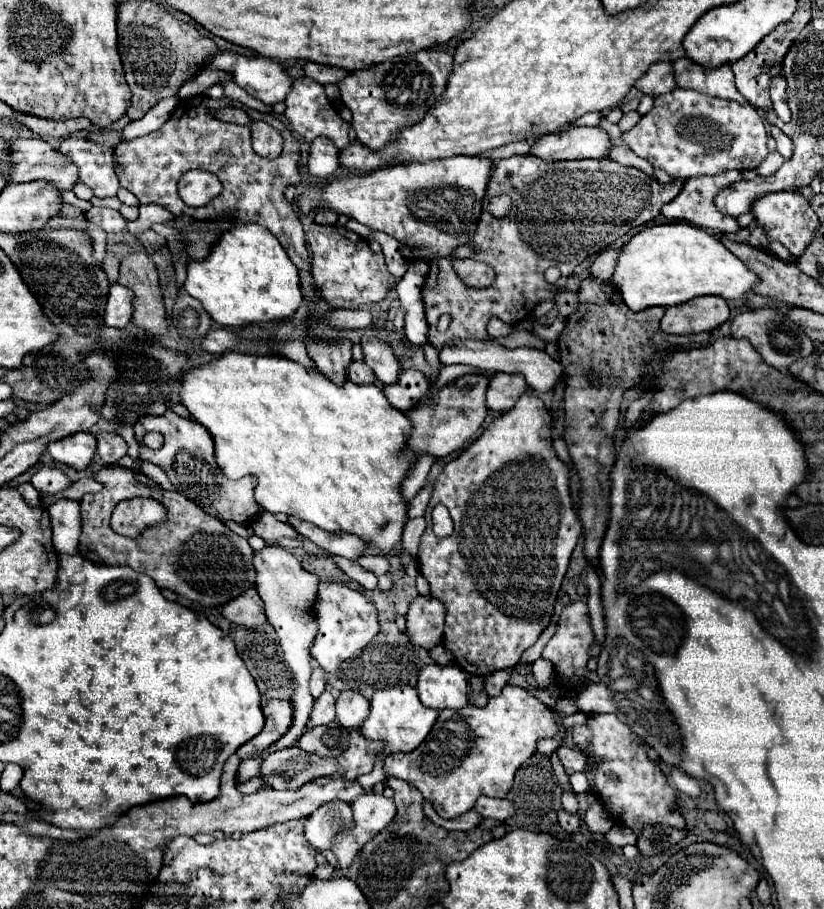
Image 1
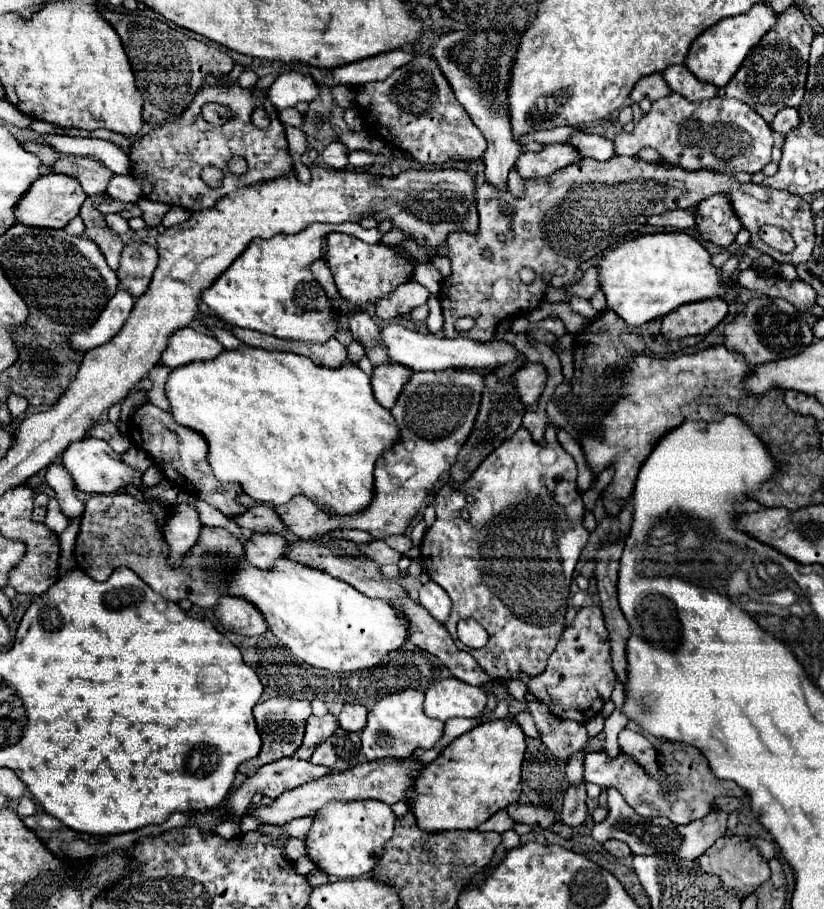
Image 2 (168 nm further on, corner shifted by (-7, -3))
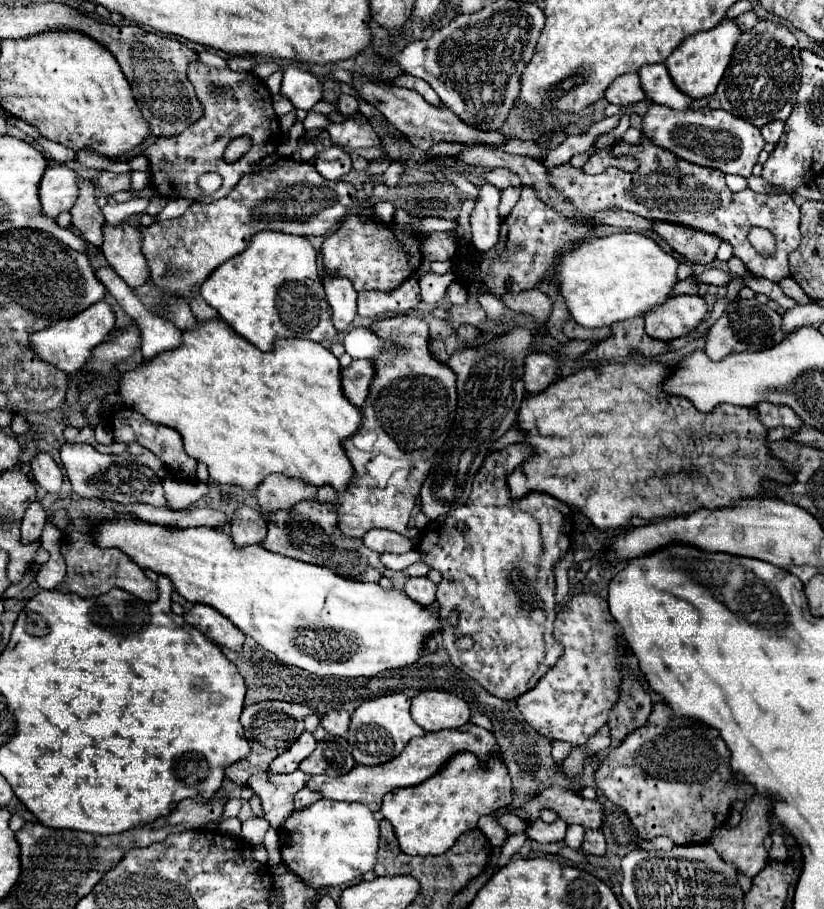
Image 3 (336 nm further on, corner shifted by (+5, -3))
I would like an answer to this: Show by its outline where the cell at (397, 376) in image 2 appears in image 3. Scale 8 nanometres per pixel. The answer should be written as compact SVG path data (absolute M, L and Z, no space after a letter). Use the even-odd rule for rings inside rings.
M352 360L348 368L342 370L342 392L354 406L362 406L368 394L370 380L374 376L372 360Z

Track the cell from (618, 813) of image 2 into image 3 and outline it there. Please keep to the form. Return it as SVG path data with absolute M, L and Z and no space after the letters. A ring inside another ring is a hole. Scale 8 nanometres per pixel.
M568 826L568 832L566 832L566 846L572 848L572 850L580 850L582 846L582 838L584 838L584 828L582 826Z

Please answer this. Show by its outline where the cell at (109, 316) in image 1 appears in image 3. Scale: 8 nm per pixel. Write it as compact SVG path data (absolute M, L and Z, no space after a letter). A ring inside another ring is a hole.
M100 300L98 304L86 308L84 312L76 314L74 318L68 318L68 320L60 320L58 324L50 326L50 328L44 328L42 332L30 336L30 344L34 348L34 354L40 358L40 360L46 360L50 364L54 364L56 368L64 370L66 374L74 374L78 372L86 360L90 358L90 352L114 330L114 312L112 308Z

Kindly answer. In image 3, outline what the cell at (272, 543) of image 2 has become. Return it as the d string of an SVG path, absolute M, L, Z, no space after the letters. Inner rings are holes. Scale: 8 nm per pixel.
M242 506L230 518L232 538L238 548L248 544L260 544L266 536L266 522L262 514L250 506Z

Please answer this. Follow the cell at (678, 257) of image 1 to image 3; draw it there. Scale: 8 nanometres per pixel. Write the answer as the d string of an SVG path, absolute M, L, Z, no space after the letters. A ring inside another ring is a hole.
M616 232L604 238L588 238L564 252L554 270L554 282L572 320L584 328L600 328L644 316L664 304L678 282L676 268L678 262L654 240L636 232Z

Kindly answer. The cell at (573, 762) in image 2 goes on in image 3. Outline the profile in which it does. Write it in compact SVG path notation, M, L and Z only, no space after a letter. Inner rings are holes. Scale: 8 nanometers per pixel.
M552 742L552 758L556 764L560 764L570 752L572 752L572 744L566 744L566 742Z

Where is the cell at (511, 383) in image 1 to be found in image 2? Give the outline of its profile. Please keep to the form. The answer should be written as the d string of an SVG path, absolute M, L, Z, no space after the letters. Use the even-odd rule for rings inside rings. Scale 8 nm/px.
M528 362L520 370L514 372L512 380L514 380L516 392L518 392L520 400L522 400L522 404L530 406L530 404L534 404L540 398L540 394L544 390L546 370L544 370L542 364L530 364ZM536 378L538 378L538 382L536 382Z

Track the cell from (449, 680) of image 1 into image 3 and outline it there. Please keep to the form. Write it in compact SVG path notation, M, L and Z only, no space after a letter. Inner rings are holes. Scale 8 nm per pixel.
M426 690L412 698L412 718L426 732L460 728L470 720L470 706L456 694Z

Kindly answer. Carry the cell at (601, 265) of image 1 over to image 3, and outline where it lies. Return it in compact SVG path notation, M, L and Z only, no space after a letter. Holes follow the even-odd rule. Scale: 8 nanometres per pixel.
M506 290L500 296L502 304L514 312L522 312L522 314L530 314L538 320L538 324L544 324L550 316L550 298L538 290L526 290L520 294L514 294L510 290Z

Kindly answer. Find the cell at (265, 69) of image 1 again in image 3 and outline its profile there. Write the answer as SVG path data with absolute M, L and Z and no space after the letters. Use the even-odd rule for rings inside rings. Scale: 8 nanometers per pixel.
M290 66L284 72L280 92L290 98L296 110L306 110L306 112L312 110L312 106L322 100L322 84L318 82L318 78L296 66Z

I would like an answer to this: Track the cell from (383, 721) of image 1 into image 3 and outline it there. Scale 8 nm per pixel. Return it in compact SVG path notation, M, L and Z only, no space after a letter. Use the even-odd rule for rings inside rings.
M396 692L360 704L352 714L346 740L350 744L350 754L358 764L376 766L396 758L412 738L424 734L426 732L422 732L422 728L410 716L410 696L406 696L404 692Z

